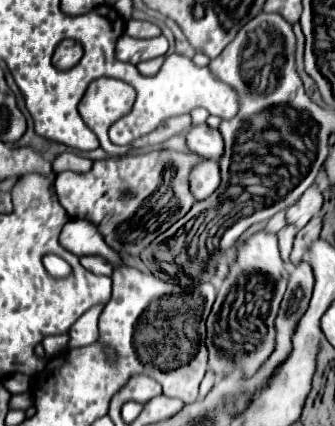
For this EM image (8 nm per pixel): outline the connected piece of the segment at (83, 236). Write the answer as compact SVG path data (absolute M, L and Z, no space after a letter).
M70 219L62 230L62 246L78 256L102 256L112 266L122 266L122 260L98 234L96 226L84 219Z

